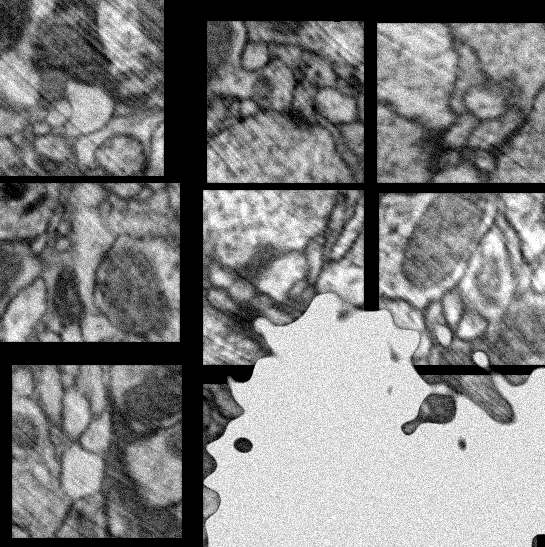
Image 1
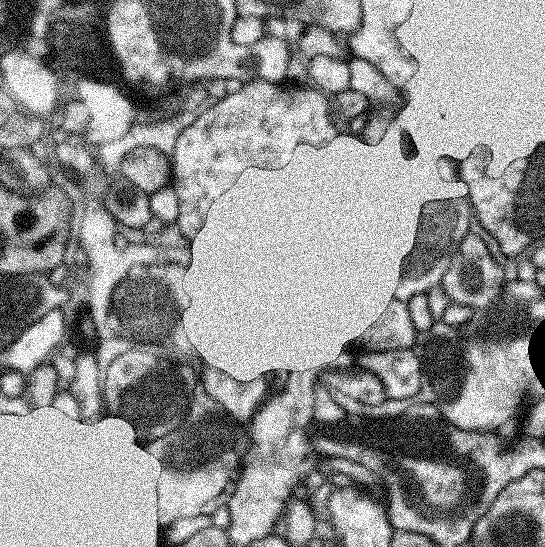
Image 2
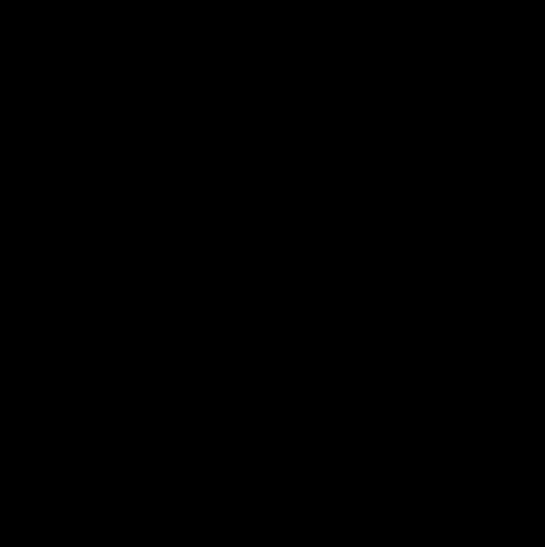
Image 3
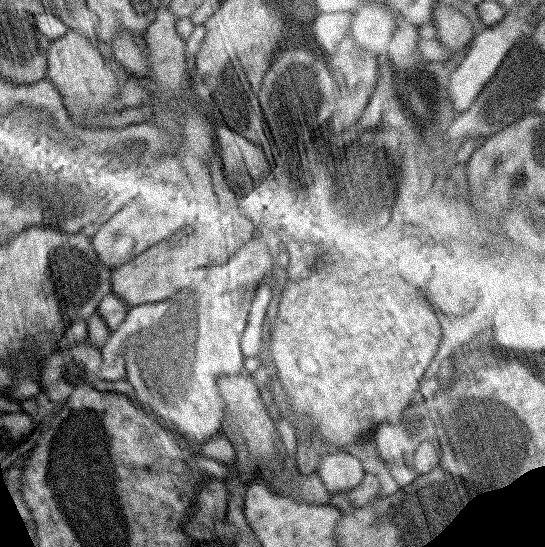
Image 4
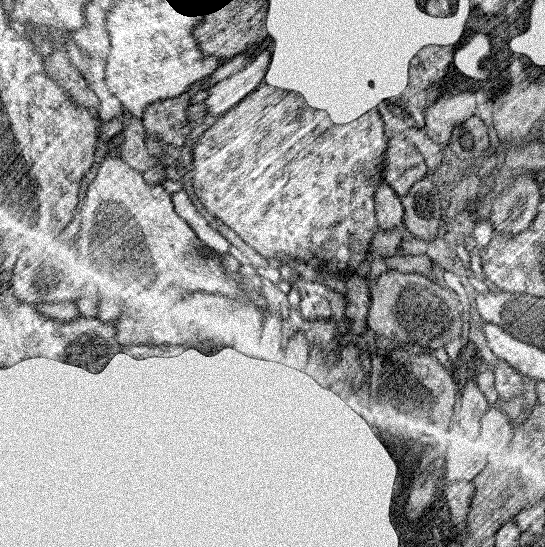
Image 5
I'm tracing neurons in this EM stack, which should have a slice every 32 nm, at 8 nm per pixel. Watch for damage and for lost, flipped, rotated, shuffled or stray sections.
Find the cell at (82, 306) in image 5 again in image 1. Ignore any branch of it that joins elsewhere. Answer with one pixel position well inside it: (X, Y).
(453, 309)

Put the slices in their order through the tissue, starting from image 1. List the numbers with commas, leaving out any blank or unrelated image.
1, 2, 4, 5

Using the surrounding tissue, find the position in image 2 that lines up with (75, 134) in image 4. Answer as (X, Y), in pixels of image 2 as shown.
(385, 473)

